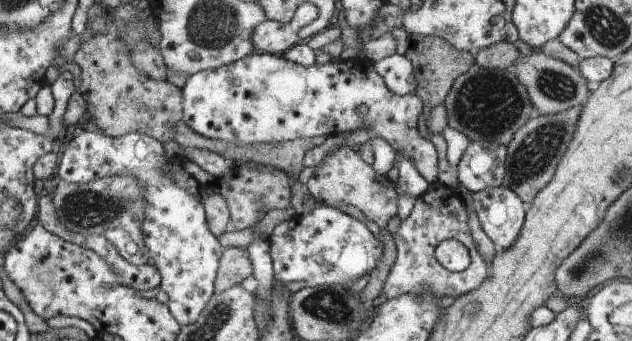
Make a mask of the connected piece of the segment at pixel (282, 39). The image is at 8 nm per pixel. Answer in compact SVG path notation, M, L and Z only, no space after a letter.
M267 19L252 34L256 52L283 55L291 47L295 47L301 38L299 32L291 28L290 23L282 23Z

